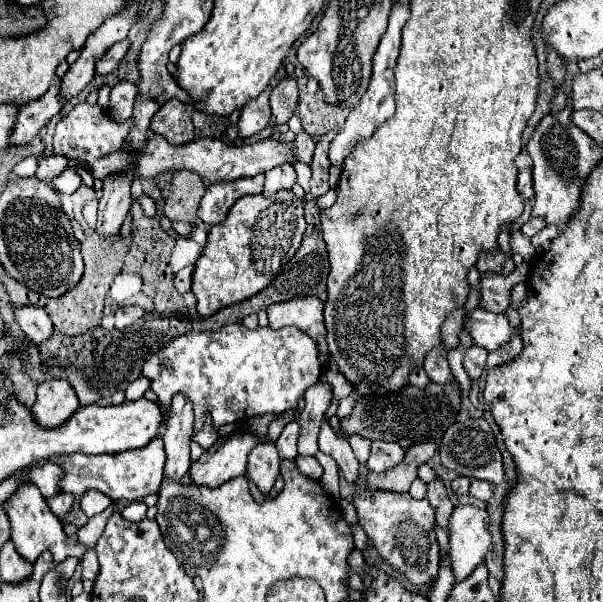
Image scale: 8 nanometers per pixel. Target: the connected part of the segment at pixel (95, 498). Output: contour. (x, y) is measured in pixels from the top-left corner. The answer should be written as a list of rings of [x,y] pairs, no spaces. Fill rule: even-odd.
[[[92,490],[92,492],[88,492],[86,496],[83,496],[80,503],[82,510],[86,512],[88,518],[104,512],[104,510],[106,510],[108,506],[112,506],[112,504],[114,504],[114,502],[112,502],[108,496],[104,496],[104,494],[96,492],[96,490]]]

